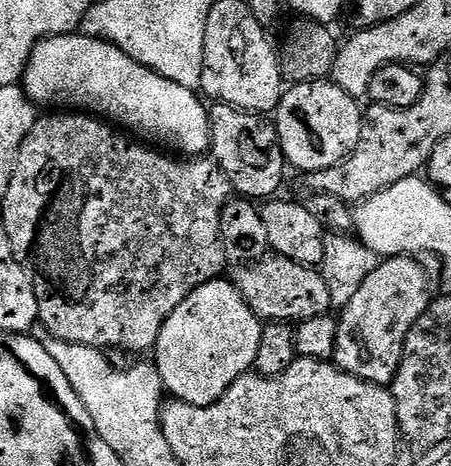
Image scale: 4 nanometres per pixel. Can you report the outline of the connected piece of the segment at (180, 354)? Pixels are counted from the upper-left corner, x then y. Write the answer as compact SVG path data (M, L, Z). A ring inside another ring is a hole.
M219 279L196 287L196 291L192 291L192 295L188 295L188 299L184 299L184 303L180 303L172 315L168 315L152 350L152 361L158 367L163 390L173 400L192 403L196 407L216 403L228 391L228 387L236 383L236 379L254 369L256 351L260 351L262 327L263 322L250 310L248 303L244 303L233 280Z

